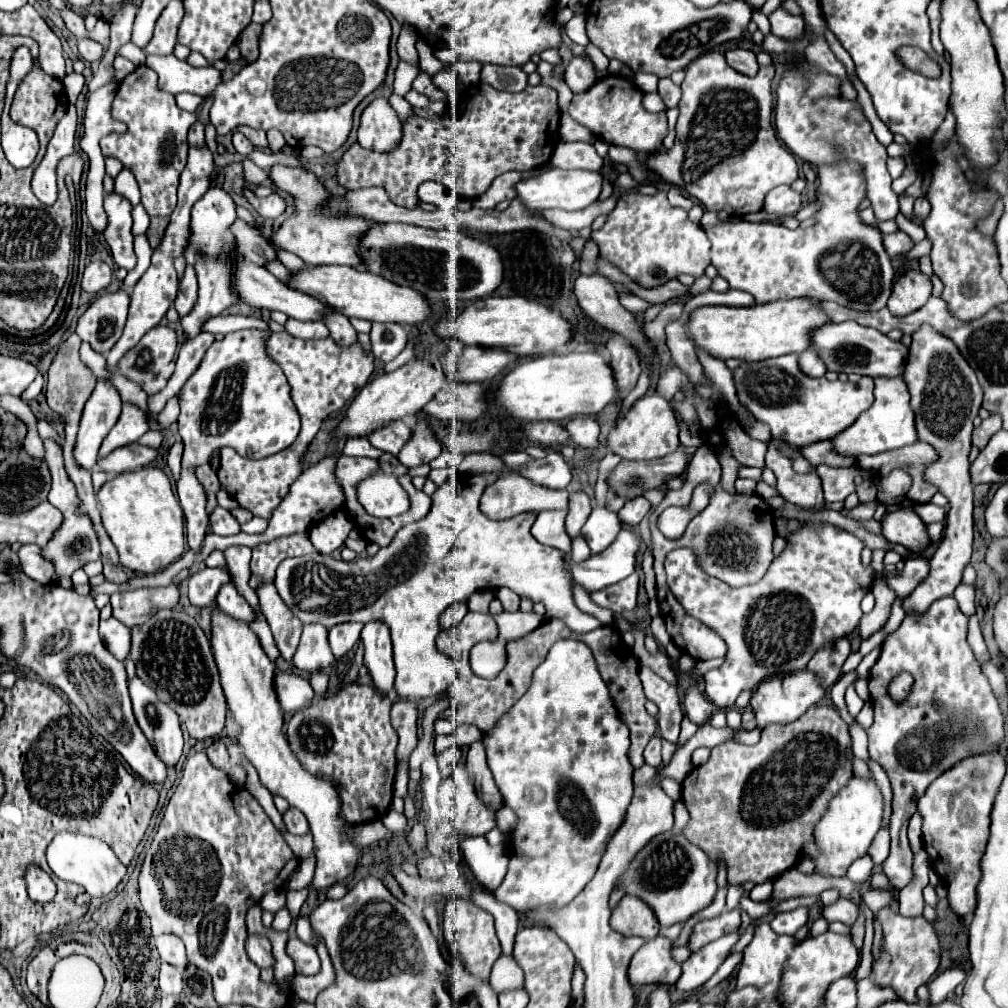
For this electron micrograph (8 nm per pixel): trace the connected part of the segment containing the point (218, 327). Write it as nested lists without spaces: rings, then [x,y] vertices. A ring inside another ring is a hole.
[[[217,316],[207,320],[207,324],[203,324],[203,332],[211,332],[211,334],[229,334],[233,330],[243,330],[243,328],[259,328],[259,330],[267,330],[269,332],[269,324],[263,322],[261,318],[251,318],[251,316]]]

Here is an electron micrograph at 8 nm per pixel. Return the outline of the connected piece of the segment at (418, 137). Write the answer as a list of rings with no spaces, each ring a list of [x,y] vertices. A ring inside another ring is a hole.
[[[477,84],[475,88],[463,90],[463,110],[451,118],[437,116],[435,120],[425,120],[411,116],[403,124],[399,148],[391,154],[383,156],[353,144],[337,164],[337,178],[347,190],[383,186],[389,198],[405,208],[417,206],[417,188],[427,180],[441,182],[453,194],[473,200],[503,172],[527,172],[547,164],[555,150],[557,132],[559,108],[553,88],[539,84],[511,94],[499,92],[489,84]],[[447,120],[449,126],[445,126]],[[468,160],[473,160],[471,168]]]

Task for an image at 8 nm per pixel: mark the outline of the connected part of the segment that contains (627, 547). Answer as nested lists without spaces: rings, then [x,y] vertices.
[[[621,530],[615,544],[607,550],[593,554],[589,560],[571,564],[573,580],[585,590],[595,592],[607,588],[635,572],[637,552],[641,550],[641,536],[631,530]]]

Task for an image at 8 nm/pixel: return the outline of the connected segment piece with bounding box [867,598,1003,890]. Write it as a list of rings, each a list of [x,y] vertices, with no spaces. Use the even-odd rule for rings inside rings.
[[[939,598],[931,604],[929,612],[906,615],[901,626],[883,642],[883,650],[869,672],[869,692],[875,708],[875,722],[871,728],[867,728],[869,754],[871,760],[879,762],[887,772],[893,788],[893,816],[889,826],[891,854],[883,862],[883,872],[887,874],[891,886],[901,890],[913,880],[913,852],[907,840],[907,824],[917,812],[919,796],[937,776],[941,776],[941,772],[949,770],[951,764],[957,764],[973,754],[995,752],[1003,740],[1003,716],[997,698],[967,644],[967,616],[959,610],[955,598]],[[901,670],[913,674],[915,684],[909,698],[903,704],[897,704],[889,698],[887,684]]]

